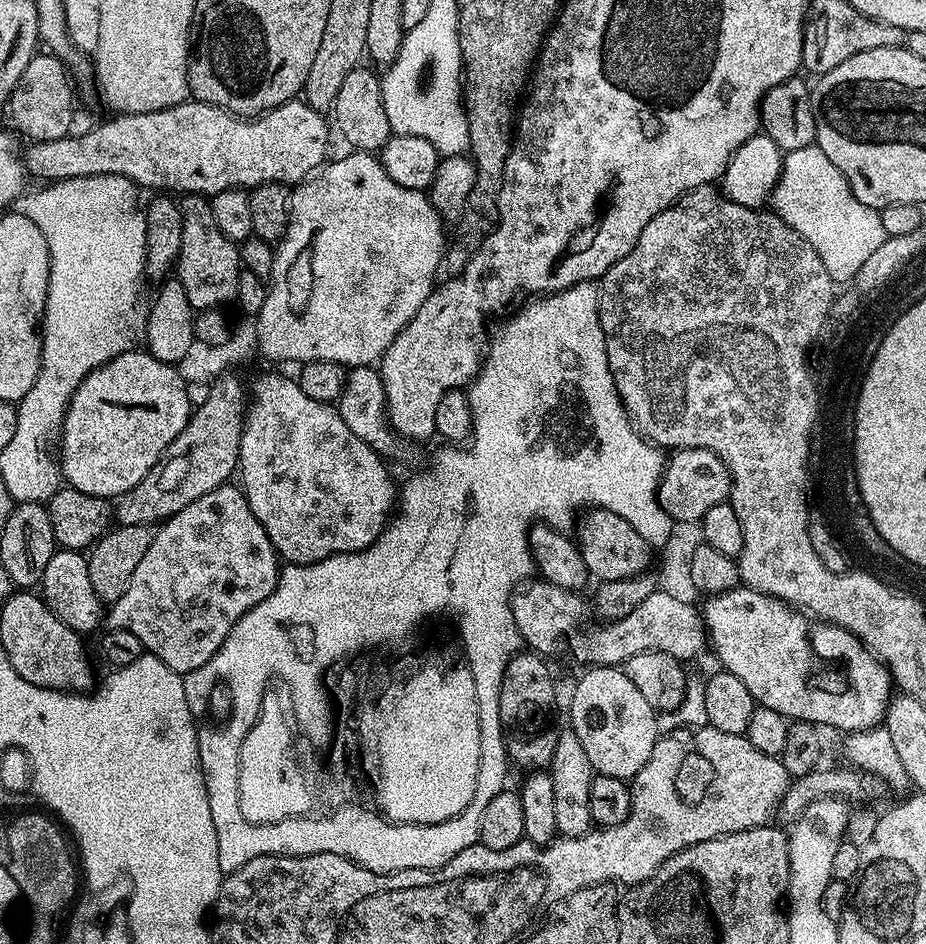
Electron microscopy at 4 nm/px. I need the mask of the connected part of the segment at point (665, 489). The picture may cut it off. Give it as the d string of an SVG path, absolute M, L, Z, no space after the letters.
M682 448L671 453L660 477L660 505L673 521L695 525L703 520L706 510L725 503L732 491L733 473L714 454L705 448Z

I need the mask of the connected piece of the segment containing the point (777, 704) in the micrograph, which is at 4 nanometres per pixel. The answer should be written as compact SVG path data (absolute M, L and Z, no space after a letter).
M743 586L730 590L729 592L724 592L721 596L709 596L703 602L705 604L704 608L702 604L702 615L706 636L710 641L710 648L716 651L716 656L720 659L719 667L723 671L734 674L734 678L742 678L742 686L746 686L746 690L750 690L752 699L756 701L759 707L778 710L778 714L787 716L789 721L792 722L805 720L806 723L817 726L823 726L825 724L828 728L837 728L838 731L844 732L843 734L865 732L871 728L879 728L885 723L888 715L888 705L894 695L892 674L885 665L881 664L864 647L864 644L853 632L847 632L842 626L833 624L829 620L819 619L811 614L805 614L803 611L793 608L791 604L785 604L783 600L775 600L773 596L767 596L764 592Z

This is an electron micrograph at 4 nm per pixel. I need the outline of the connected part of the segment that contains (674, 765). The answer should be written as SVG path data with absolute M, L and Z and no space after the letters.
M711 726L678 728L657 739L650 758L646 758L646 766L642 766L642 770L632 777L632 809L626 822L613 828L587 832L585 836L553 839L551 844L544 846L544 880L536 880L536 876L532 876L532 884L528 880L506 882L504 890L512 892L512 888L518 888L516 892L522 892L526 886L552 888L552 892L556 892L556 884L552 884L552 880L560 880L560 884L564 884L564 892L570 894L583 888L607 885L607 880L621 880L624 886L641 884L683 848L710 838L765 827L775 817L780 799L788 792L789 783L790 777L783 762L770 754L762 754L762 750L754 750L747 735L726 734Z

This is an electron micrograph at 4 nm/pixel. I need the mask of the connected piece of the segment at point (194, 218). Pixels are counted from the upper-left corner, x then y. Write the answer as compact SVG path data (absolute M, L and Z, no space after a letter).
M188 194L179 201L182 214L182 246L174 261L174 276L180 280L182 290L194 310L220 308L236 299L238 278L242 271L237 241L226 238L214 222L211 203L199 194Z

